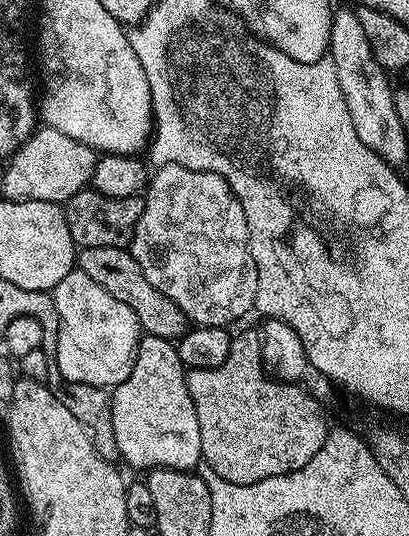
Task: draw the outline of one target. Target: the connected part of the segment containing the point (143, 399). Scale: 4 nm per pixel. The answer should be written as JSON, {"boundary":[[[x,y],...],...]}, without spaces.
{"boundary":[[[145,334],[138,342],[131,376],[111,394],[113,431],[120,461],[142,472],[154,468],[190,472],[198,469],[202,461],[199,416],[187,388],[186,373],[177,347],[170,339]]]}

